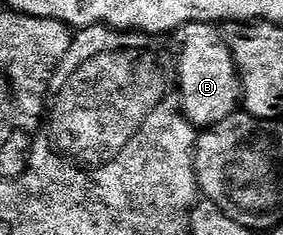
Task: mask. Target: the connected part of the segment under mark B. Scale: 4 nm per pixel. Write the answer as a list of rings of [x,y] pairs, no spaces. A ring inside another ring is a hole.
[[[189,22],[180,26],[177,37],[177,73],[182,112],[196,128],[215,126],[236,113],[241,106],[239,69],[235,66],[231,49],[227,47],[220,27],[210,22]]]

